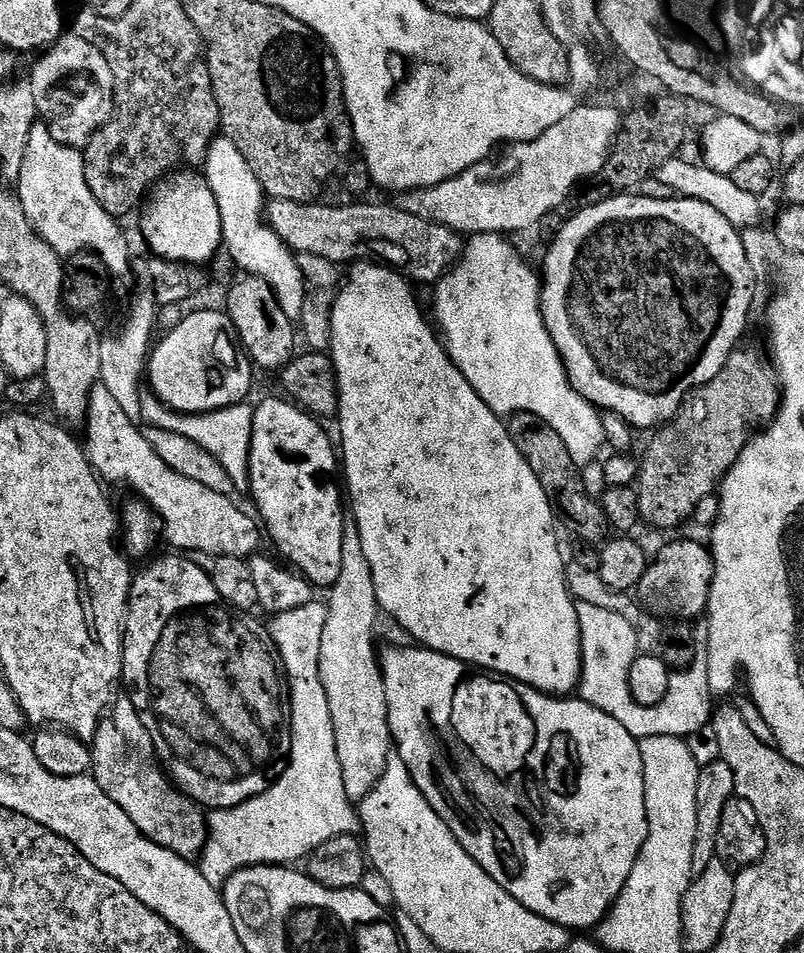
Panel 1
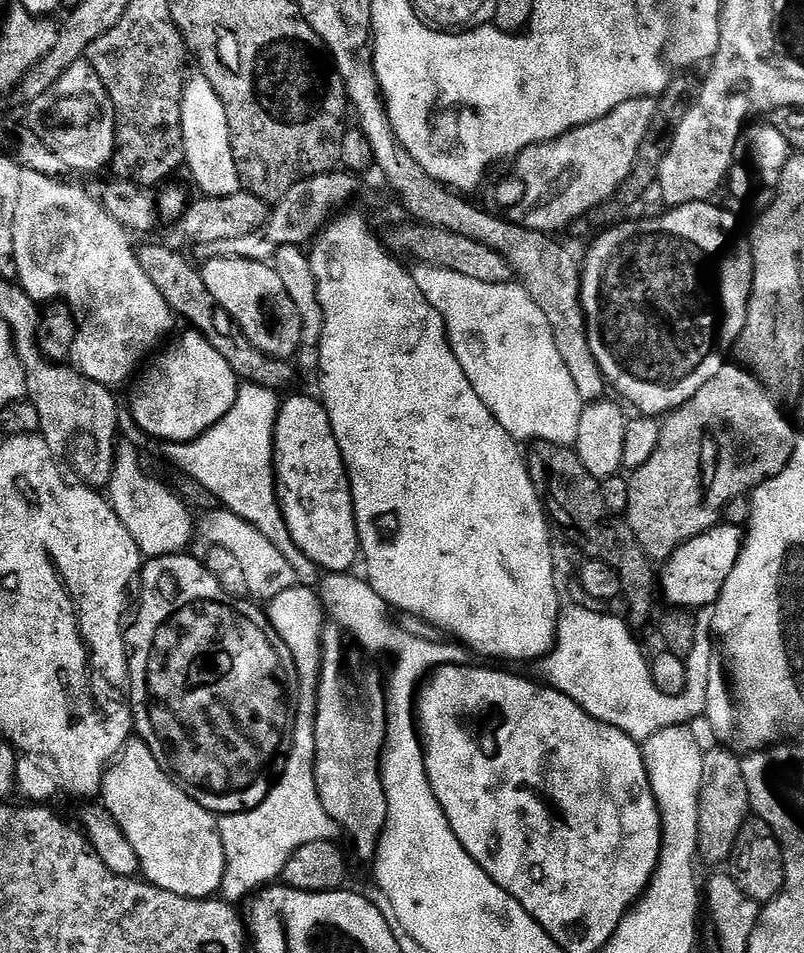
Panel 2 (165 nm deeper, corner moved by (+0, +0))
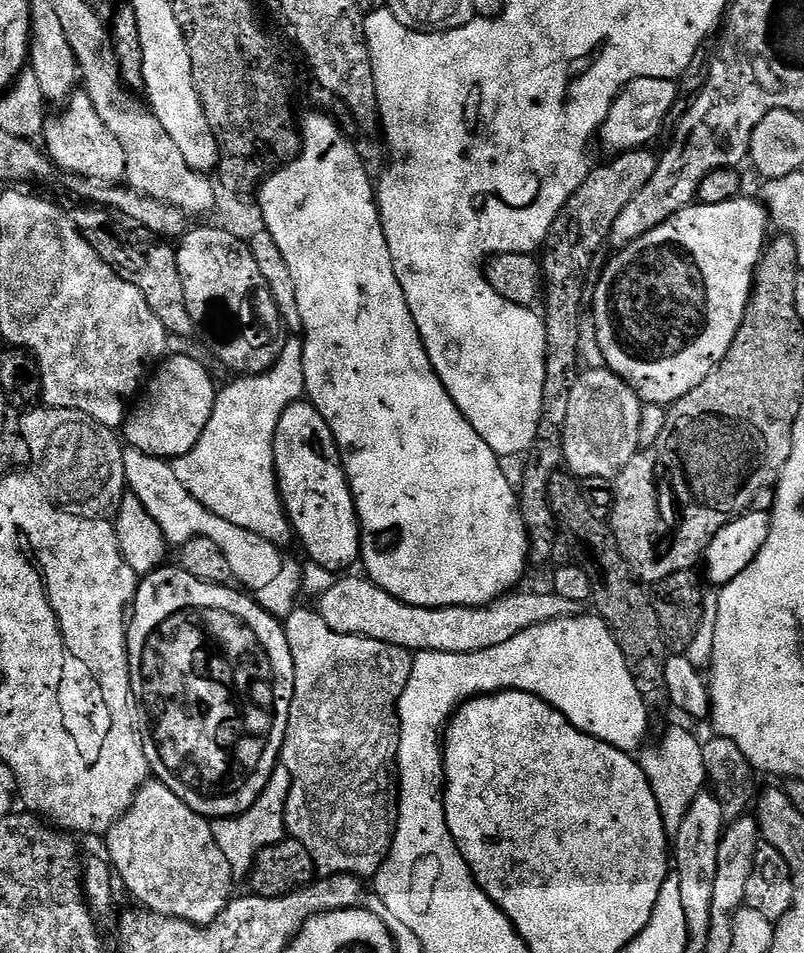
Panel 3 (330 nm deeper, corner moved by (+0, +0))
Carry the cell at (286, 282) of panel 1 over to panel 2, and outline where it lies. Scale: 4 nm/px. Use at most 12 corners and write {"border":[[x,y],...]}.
{"border":[[207,80],[185,81],[180,135],[201,195],[238,190],[225,107]]}

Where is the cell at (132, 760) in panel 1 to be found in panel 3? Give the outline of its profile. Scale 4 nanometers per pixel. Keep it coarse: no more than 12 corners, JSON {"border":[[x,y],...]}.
{"border":[[145,782],[107,859],[149,912],[208,924],[212,825]]}

